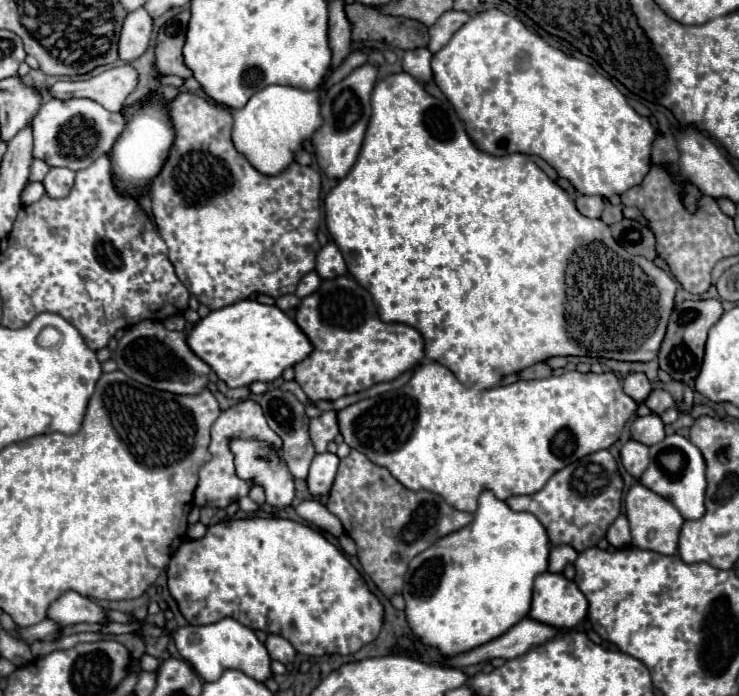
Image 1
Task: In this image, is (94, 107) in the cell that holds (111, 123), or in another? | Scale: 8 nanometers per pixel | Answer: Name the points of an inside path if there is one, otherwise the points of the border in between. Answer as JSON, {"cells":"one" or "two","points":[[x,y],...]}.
{"cells":"one","points":[[101,119]]}

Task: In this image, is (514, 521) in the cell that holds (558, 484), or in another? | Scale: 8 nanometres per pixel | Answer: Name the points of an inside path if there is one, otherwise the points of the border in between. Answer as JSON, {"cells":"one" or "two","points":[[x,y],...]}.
{"cells":"two","points":[[506,501],[506,504],[512,510],[530,512],[530,514],[534,514],[538,518],[546,529],[551,547]]}

